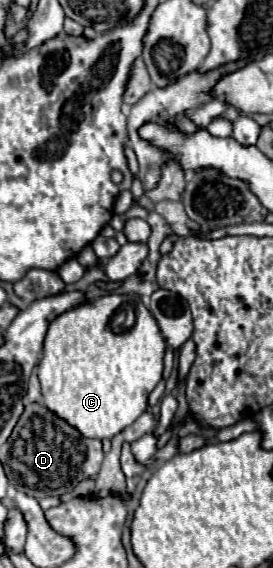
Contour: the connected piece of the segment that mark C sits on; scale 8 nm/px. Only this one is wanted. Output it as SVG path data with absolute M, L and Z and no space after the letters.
M107 294L97 300L79 304L49 324L43 358L39 362L39 380L45 406L51 406L59 418L65 418L87 438L113 438L131 426L147 408L149 392L159 384L163 374L165 338L157 320L135 294Z

